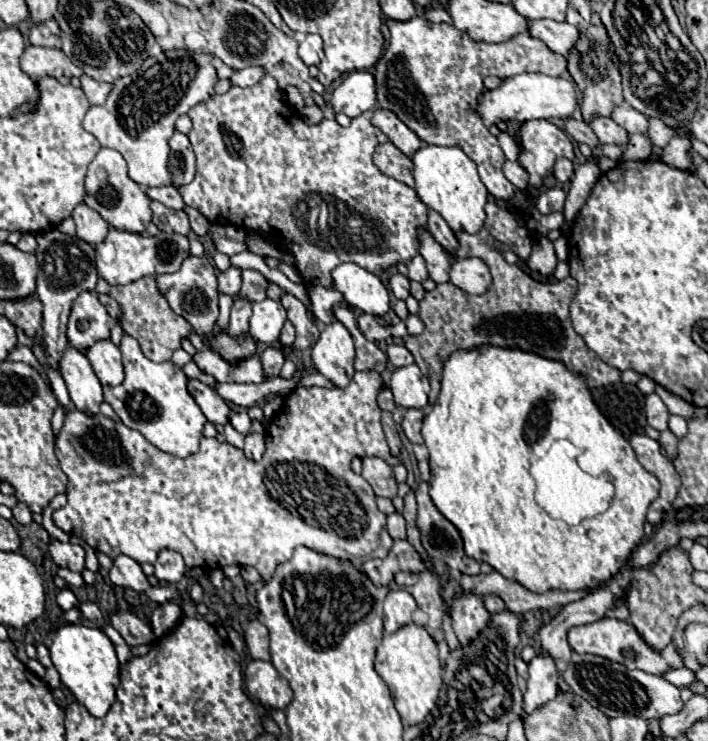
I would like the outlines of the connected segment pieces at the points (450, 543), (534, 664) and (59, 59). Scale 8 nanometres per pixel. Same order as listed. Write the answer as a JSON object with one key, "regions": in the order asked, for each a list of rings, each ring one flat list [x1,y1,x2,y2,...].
{"regions":[[[420,482,416,490,418,502,418,528,422,532,422,546,432,560,448,564,450,570,468,576,480,574,480,562,462,554,462,538,454,524,448,524,428,494,428,482]],[[548,654,532,658,528,668,530,668,530,678,528,678,528,690,524,694,524,710,532,712,558,694,560,676,556,660,552,660,552,656]],[[28,46,20,56,20,66,32,80,42,76,82,76,82,68,74,66,72,60,68,60,68,56,64,56,64,52,58,48]]]}

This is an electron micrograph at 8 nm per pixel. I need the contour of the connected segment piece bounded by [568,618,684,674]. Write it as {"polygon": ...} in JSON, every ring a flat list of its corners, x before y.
{"polygon":[[602,618,594,624,584,624,584,626,576,626,570,630,570,646,572,650,584,654,598,654,602,658,620,662,628,668,638,668,638,670,646,670,650,674,664,674,668,670,674,668,682,668,682,658,678,656,676,648,672,648,668,644,668,648,664,648,664,652,656,652,654,648,648,648,648,644,644,644,644,640,640,640,640,634,636,632,636,628,632,628,630,622,622,622,618,618]]}

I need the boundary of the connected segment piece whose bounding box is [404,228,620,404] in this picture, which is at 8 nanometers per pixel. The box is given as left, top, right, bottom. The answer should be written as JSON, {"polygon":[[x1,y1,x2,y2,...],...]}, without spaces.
{"polygon":[[480,228,478,234,468,232,454,232,458,240,458,248,448,252,452,258,464,258,464,256,478,256,482,258,490,272,492,272,492,286,488,292,480,296,472,296,468,292,460,292,454,284,438,284,436,290,426,292,426,296,420,302,420,318,424,322,424,332,418,336,408,336,404,340,404,346,412,352,416,364,420,370,426,370,426,376,430,380,430,394,428,402,434,404,438,400,438,388,440,388,440,374,444,360,454,350,470,350,482,344,494,344,494,346,508,346,508,348,522,348,526,352,536,352,544,358,554,358,564,362,572,372,580,372,588,376,590,388,600,388,608,384,620,382,620,370,604,364,578,336,572,328,568,308,572,302,572,296,576,296,576,280,572,276,554,282,544,284,534,278,530,278,526,272,522,272,516,264,508,264,502,254,494,248,494,236]]}

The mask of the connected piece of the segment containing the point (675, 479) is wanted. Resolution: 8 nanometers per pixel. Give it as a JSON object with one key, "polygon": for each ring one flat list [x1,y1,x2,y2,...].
{"polygon":[[636,434,630,438,630,444,638,456,638,462,648,472,652,472,662,484,658,498,648,508,648,522,658,524,662,520,664,510,668,510,672,500,676,498,676,492,680,488,680,476,676,474,672,462,660,452,660,444,656,440,652,440,644,434]]}

